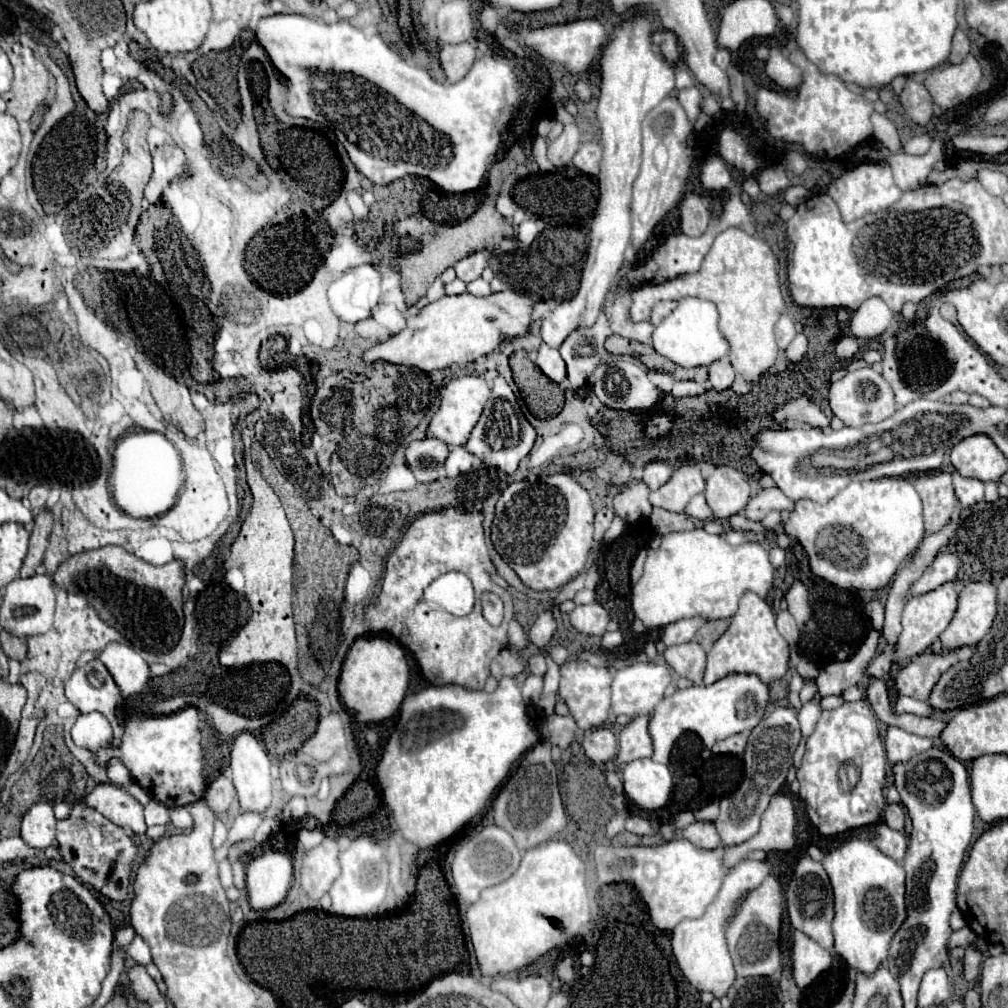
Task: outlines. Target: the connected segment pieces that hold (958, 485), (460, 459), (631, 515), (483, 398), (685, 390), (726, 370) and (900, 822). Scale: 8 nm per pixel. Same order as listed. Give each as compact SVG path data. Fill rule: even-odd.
M957 471L953 473L953 485L955 485L955 495L963 507L971 507L979 501L983 501L985 493L985 483L979 479L967 479L961 477Z
M451 447L451 453L445 463L447 477L459 477L459 475L467 473L471 469L473 461L475 461L475 457L465 447Z
M643 481L631 483L627 485L627 489L619 491L613 497L613 507L627 523L639 521L641 517L649 517L651 513L651 503L647 495L649 495L649 487Z
M465 375L465 377L457 377L457 379L449 381L445 385L443 395L441 395L441 407L431 419L429 435L443 439L449 445L465 445L475 423L477 423L477 419L479 419L479 415L481 415L481 411L483 411L483 405L489 399L489 395L491 395L491 387L489 387L485 377Z
M675 381L671 395L679 399L679 397L695 397L695 395L705 393L705 391L707 391L705 385L697 383L697 381Z
M719 359L709 365L709 385L713 389L717 389L717 391L729 389L733 379L735 379L735 371L733 371L729 359Z
M899 803L887 805L885 811L883 811L883 819L885 819L885 823L887 823L891 829L901 831L903 825L905 825L905 811L903 811L903 805L899 805Z

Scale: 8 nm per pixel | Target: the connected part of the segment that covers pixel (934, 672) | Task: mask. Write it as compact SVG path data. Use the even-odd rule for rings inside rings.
M961 647L949 655L935 655L931 651L925 651L917 657L913 657L901 669L901 673L891 681L891 685L901 695L909 695L913 699L927 701L927 695L931 693L931 687L937 683L939 675L943 675L955 663L971 659L971 655L973 655L971 647Z

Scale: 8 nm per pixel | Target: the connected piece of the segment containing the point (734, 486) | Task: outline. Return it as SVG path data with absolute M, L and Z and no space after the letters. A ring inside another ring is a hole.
M719 465L707 479L705 497L707 505L715 513L715 519L727 519L745 509L751 497L751 487L741 471L729 465Z

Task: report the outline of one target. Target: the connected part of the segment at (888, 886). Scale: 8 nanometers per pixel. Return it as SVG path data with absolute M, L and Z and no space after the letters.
M851 839L829 851L823 867L835 895L835 951L861 973L871 973L887 961L887 947L905 919L905 871L887 857L873 839Z

